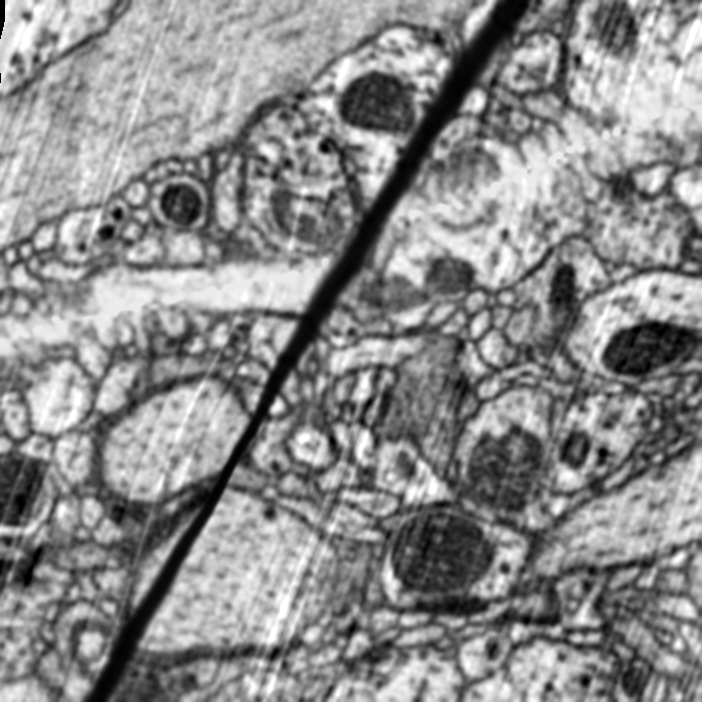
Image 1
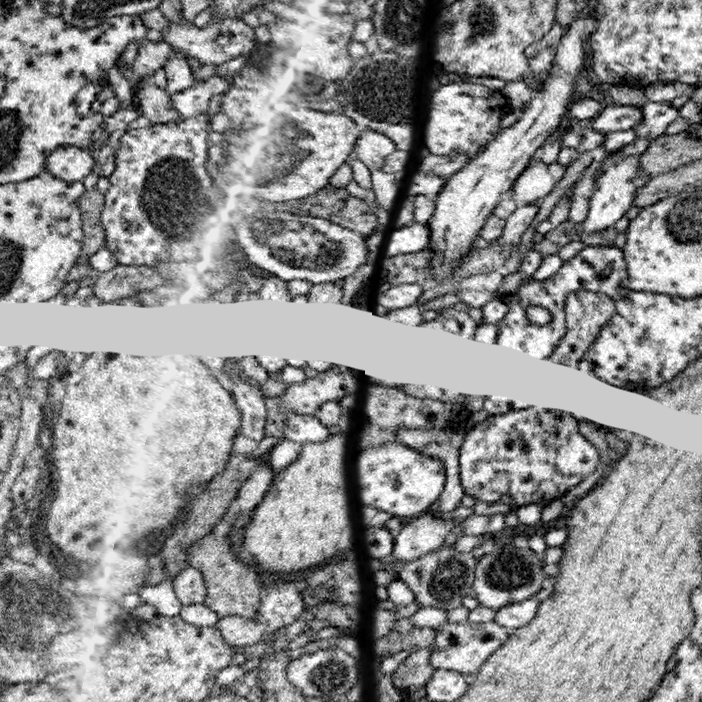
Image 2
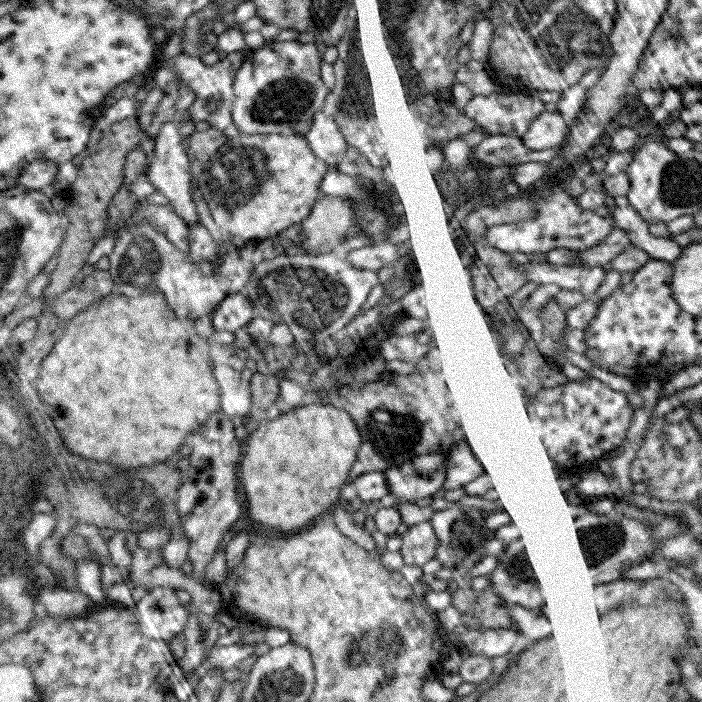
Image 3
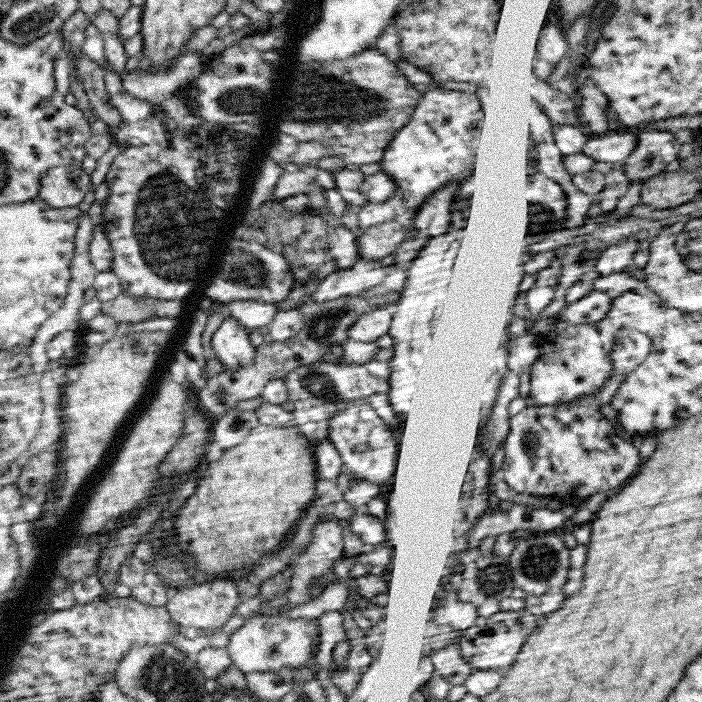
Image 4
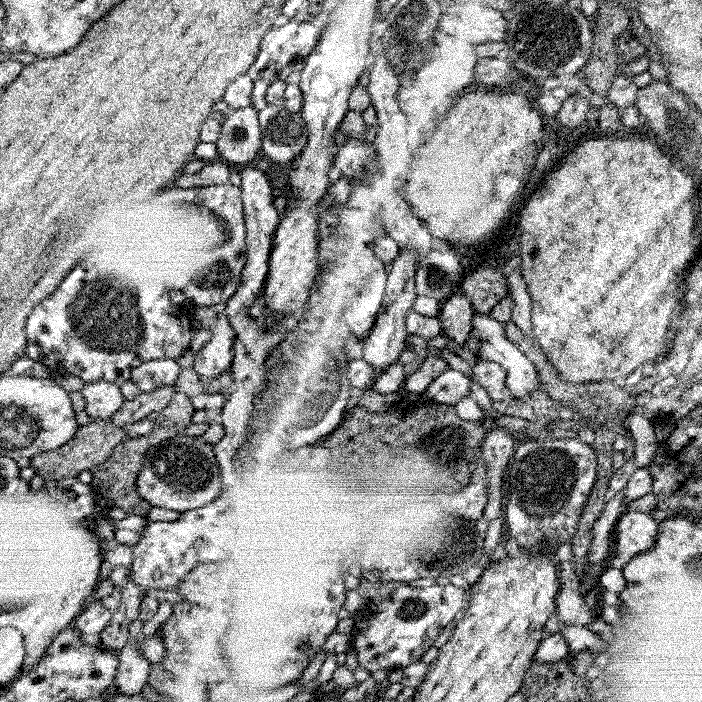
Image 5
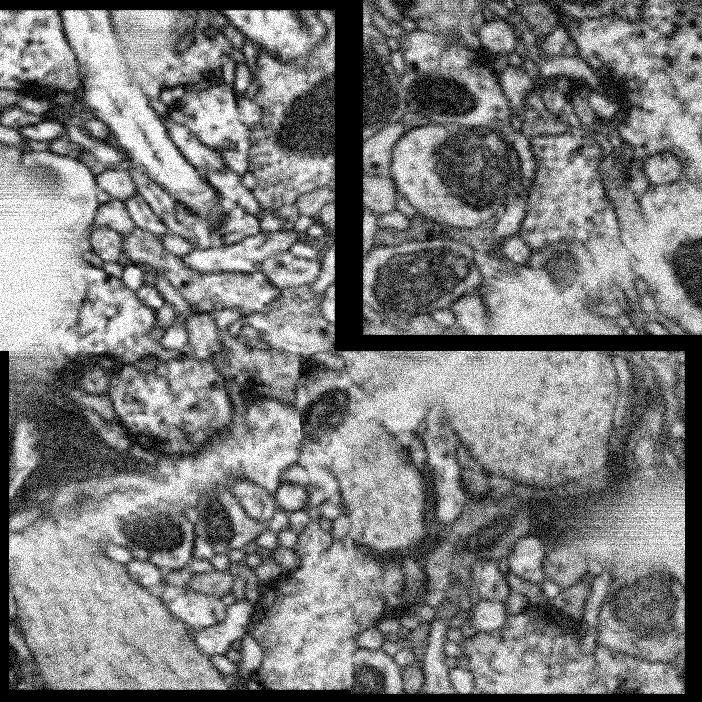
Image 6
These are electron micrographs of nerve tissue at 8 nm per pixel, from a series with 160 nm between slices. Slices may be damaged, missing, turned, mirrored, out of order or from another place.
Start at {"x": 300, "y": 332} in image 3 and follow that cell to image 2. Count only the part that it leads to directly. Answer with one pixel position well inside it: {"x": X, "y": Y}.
{"x": 288, "y": 246}

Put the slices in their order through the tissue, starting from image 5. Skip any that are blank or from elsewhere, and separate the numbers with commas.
5, 1, 4, 2, 6, 3

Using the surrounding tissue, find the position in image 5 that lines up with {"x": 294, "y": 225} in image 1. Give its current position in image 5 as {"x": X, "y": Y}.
{"x": 227, "y": 243}

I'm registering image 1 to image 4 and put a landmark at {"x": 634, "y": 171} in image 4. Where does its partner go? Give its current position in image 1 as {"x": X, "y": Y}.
{"x": 523, "y": 71}

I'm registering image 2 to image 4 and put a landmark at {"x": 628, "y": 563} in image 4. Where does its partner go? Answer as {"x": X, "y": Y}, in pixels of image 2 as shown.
{"x": 584, "y": 571}

